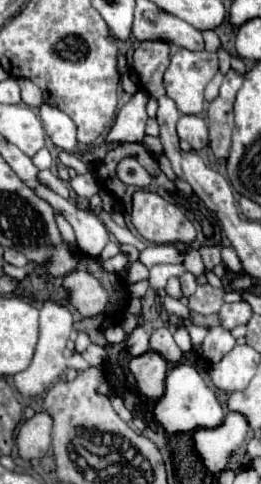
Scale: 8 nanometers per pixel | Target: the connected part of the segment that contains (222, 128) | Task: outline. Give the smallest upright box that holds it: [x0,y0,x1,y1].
[207,69,243,159]

